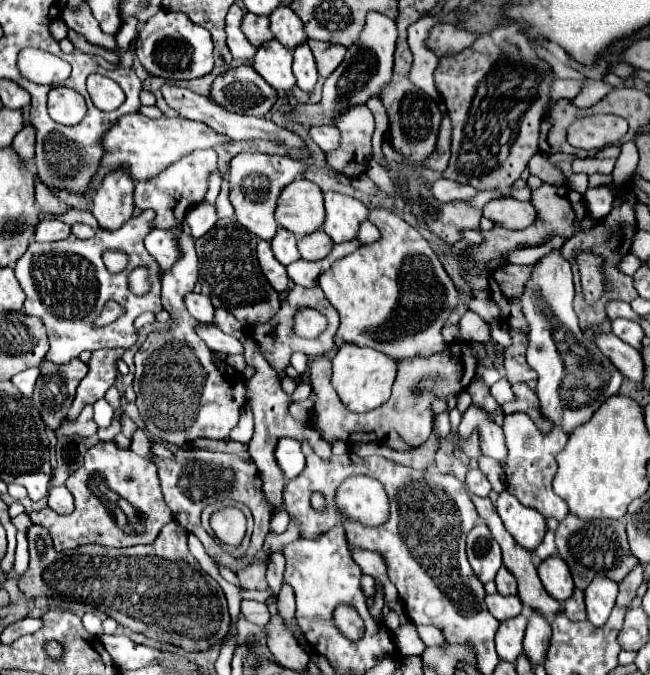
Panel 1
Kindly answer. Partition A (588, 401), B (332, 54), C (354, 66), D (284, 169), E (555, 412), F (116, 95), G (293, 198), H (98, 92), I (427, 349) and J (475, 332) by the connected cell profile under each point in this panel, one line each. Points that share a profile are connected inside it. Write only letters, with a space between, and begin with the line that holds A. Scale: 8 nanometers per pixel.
A E
B
C
D
F H
G
I
J

